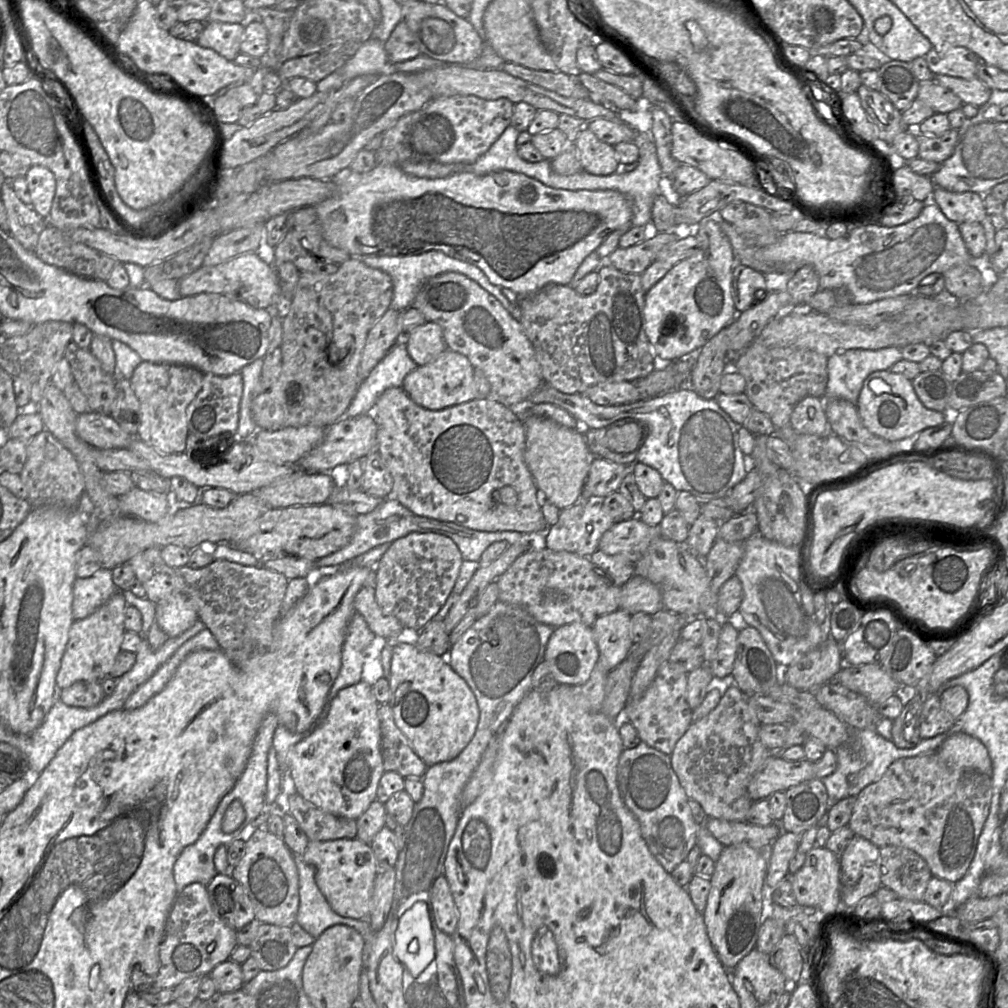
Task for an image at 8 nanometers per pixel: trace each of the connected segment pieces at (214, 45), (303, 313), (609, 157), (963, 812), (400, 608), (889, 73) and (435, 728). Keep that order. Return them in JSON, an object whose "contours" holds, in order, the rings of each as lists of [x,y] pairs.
{"contours":[[[[207,21],[196,43],[201,47],[211,48],[227,60],[233,61],[240,53],[244,29],[241,23]]],[[[350,257],[348,260],[340,264],[337,271],[333,274],[323,275],[307,272],[300,273],[292,300],[287,305],[283,305],[281,347],[282,365],[280,375],[277,380],[267,388],[262,387],[260,377],[260,382],[255,389],[255,394],[252,399],[252,417],[257,430],[277,431],[288,427],[301,426],[326,427],[343,418],[359,386],[358,368],[367,334],[375,322],[390,308],[392,298],[393,282],[391,277],[382,270],[367,266],[363,260],[356,257]]],[[[586,124],[574,144],[584,171],[593,175],[610,175],[620,169],[614,146],[600,140]]],[[[937,752],[905,757],[894,761],[884,775],[866,786],[857,796],[847,826],[878,848],[900,846],[921,856],[932,876],[955,884],[967,872],[976,852],[978,839],[990,809],[992,779],[974,770],[968,770],[940,759]]],[[[409,533],[391,543],[375,566],[376,600],[383,611],[396,617],[404,628],[421,631],[444,606],[455,585],[462,562],[457,545],[449,537],[438,533]]],[[[891,60],[878,69],[879,92],[900,112],[908,109],[916,99],[920,82],[910,63]]],[[[400,643],[393,648],[390,667],[390,700],[398,728],[408,739],[414,752],[429,767],[457,757],[472,739],[480,711],[474,693],[444,656],[420,650],[415,644]]]]}

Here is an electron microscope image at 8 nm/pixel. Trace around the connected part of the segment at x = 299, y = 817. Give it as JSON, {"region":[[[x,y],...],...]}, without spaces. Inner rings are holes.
{"region":[[[298,793],[289,797],[289,805],[288,813],[296,819],[310,841],[357,837],[356,819],[322,811]]]}

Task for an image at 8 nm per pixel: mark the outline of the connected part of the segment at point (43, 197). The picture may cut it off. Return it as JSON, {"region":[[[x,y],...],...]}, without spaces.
{"region":[[[32,166],[25,175],[33,209],[47,220],[56,191],[53,173],[43,166]]]}

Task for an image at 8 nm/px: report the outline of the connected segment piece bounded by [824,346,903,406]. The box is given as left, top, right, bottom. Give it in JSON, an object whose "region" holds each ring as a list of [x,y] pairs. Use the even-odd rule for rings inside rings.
{"region":[[[895,346],[878,350],[850,349],[828,358],[827,399],[842,399],[856,406],[864,380],[876,371],[890,370],[901,361],[901,349]]]}

